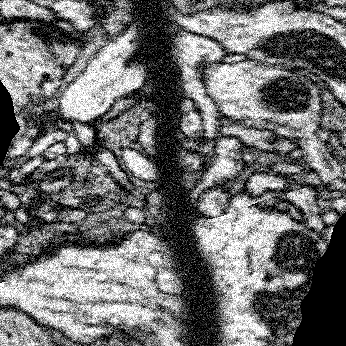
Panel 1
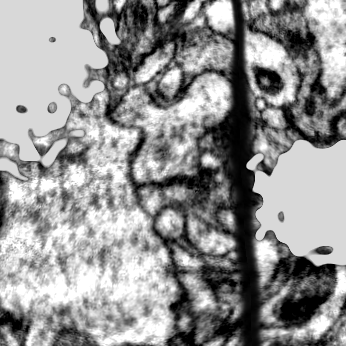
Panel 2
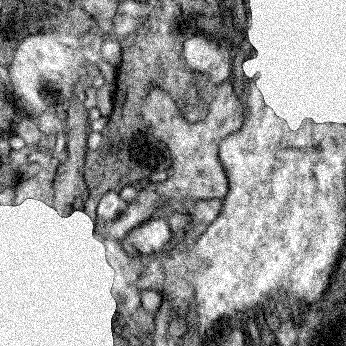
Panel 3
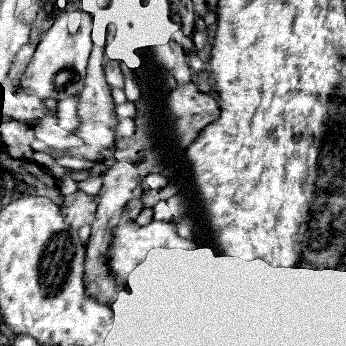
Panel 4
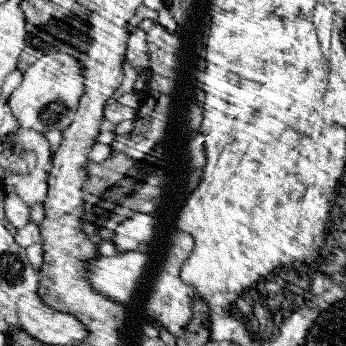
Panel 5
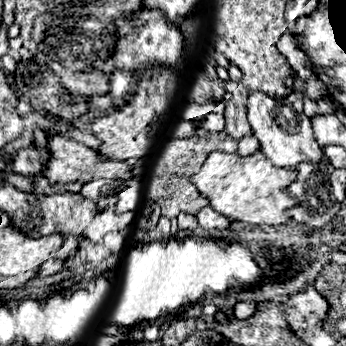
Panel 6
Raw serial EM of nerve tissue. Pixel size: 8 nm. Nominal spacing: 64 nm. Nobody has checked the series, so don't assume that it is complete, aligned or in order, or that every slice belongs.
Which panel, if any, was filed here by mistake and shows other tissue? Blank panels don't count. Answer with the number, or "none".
6

